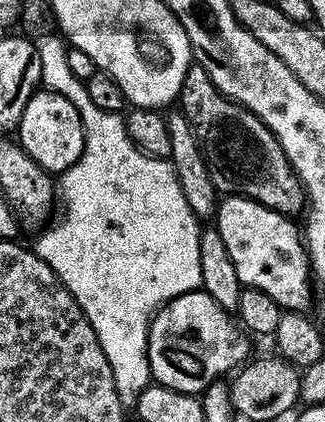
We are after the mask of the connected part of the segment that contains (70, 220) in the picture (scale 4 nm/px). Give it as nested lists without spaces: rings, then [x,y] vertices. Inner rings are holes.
[[[58,34],[43,36],[37,41],[37,45],[40,70],[42,71],[42,84],[49,91],[68,98],[72,102],[72,106],[76,106],[84,126],[85,148],[77,163],[57,177],[56,192],[60,199],[60,212],[62,208],[62,221],[55,228],[47,227],[41,233],[43,236],[38,240],[36,251],[38,257],[44,262],[48,262],[48,266],[58,275],[58,281],[70,291],[72,298],[76,298],[76,302],[80,306],[80,310],[84,310],[88,322],[92,322],[92,330],[96,330],[96,338],[100,338],[100,350],[104,350],[104,358],[108,358],[108,362],[112,366],[112,378],[116,382],[118,397],[123,402],[134,402],[137,401],[138,395],[145,388],[151,387],[152,384],[150,363],[148,362],[148,330],[150,329],[150,322],[154,318],[154,313],[172,298],[176,298],[180,294],[199,291],[202,287],[202,279],[200,278],[200,220],[184,199],[184,190],[180,190],[180,182],[174,173],[173,164],[169,160],[157,160],[155,156],[141,152],[132,142],[132,138],[128,138],[125,119],[117,112],[100,110],[100,106],[95,106],[92,98],[88,98],[86,82],[76,78],[76,74],[72,74],[72,70],[68,67],[67,45],[64,43],[63,37]]]

